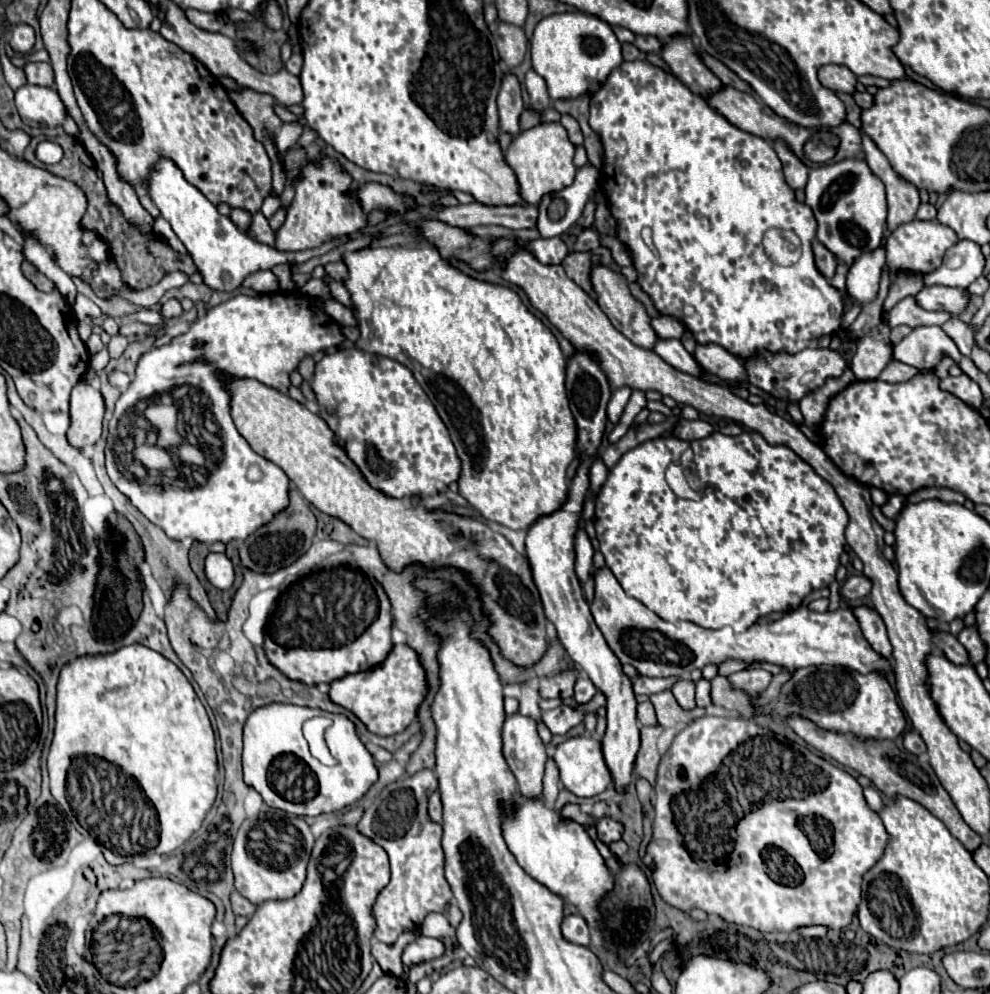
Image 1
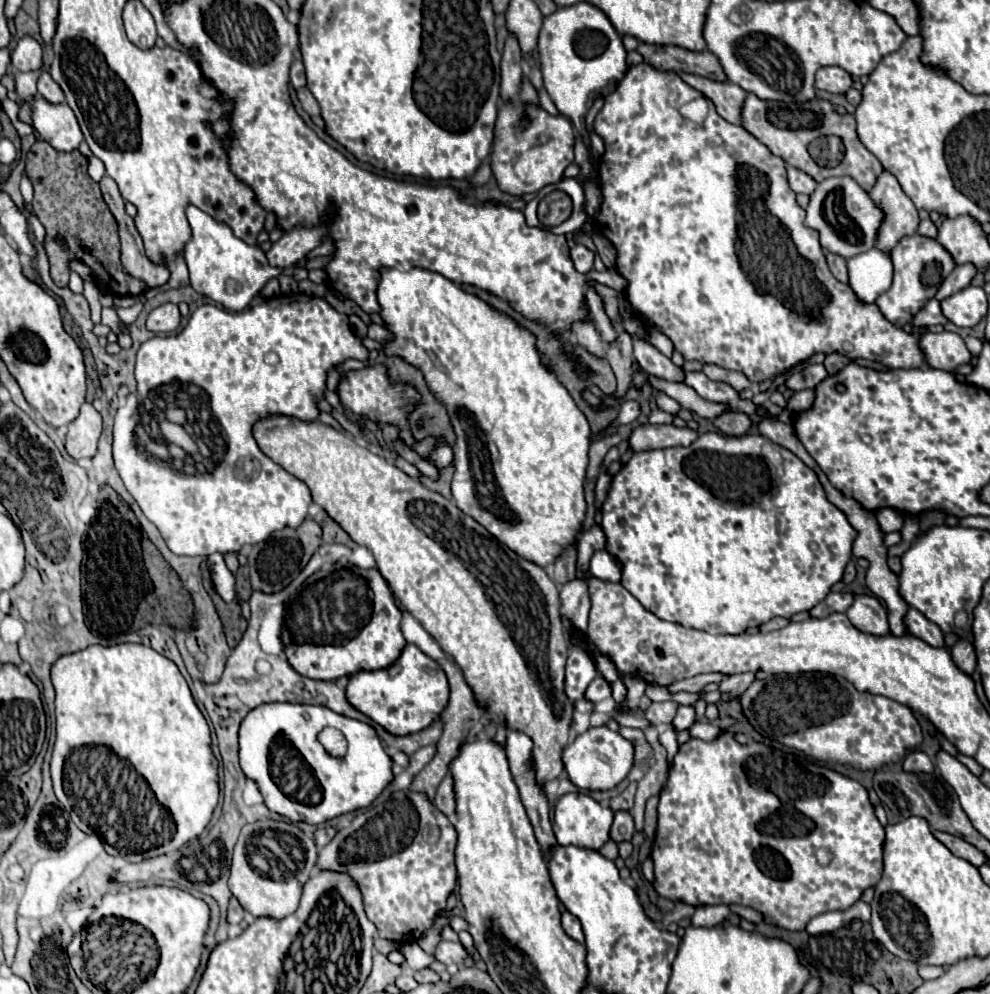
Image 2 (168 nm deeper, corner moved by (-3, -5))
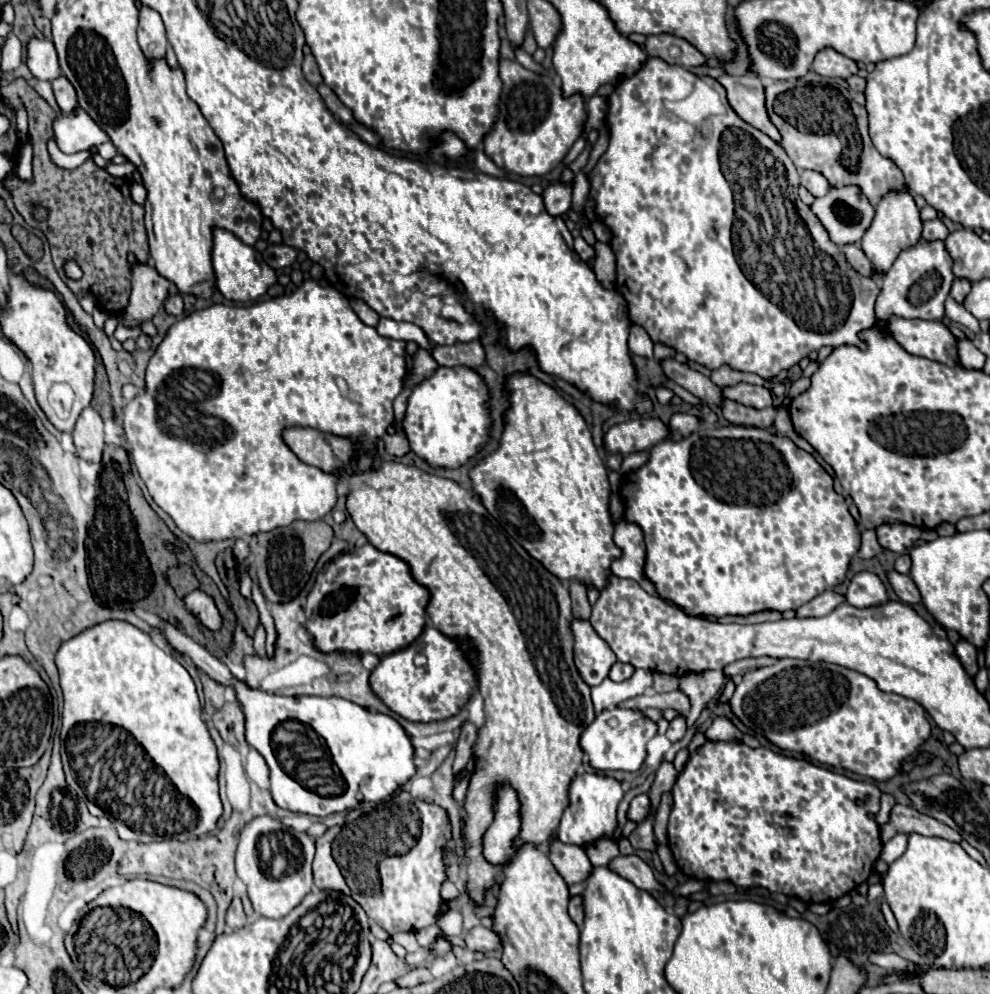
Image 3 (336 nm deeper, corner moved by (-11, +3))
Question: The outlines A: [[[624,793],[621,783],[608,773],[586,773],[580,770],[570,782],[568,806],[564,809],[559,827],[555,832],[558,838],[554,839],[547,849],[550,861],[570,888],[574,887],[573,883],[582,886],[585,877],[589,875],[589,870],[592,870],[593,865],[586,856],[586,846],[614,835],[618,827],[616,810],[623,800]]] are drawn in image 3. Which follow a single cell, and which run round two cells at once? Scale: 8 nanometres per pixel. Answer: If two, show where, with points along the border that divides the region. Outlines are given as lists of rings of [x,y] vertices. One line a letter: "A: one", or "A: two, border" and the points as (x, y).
A: two, border (557, 839), (559, 838), (566, 843), (585, 847)

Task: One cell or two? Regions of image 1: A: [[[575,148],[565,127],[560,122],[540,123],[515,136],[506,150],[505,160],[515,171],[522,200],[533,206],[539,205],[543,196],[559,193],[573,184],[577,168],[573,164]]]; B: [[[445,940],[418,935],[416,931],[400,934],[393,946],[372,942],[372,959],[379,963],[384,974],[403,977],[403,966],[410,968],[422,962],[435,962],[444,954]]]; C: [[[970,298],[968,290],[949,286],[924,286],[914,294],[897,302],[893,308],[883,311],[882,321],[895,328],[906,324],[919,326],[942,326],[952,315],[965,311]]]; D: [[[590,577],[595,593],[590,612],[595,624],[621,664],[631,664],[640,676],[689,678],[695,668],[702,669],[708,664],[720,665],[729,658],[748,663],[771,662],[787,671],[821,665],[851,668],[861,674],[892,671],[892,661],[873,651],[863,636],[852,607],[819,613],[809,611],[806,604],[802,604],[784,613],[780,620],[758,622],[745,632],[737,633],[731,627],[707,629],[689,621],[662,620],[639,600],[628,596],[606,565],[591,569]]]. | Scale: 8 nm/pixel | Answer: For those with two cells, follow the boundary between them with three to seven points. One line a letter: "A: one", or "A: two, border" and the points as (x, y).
A: one
B: two, border (417, 934), (400, 953), (400, 961), (403, 965)
C: two, border (914, 296), (913, 299), (924, 309), (945, 310), (951, 315)
D: one

